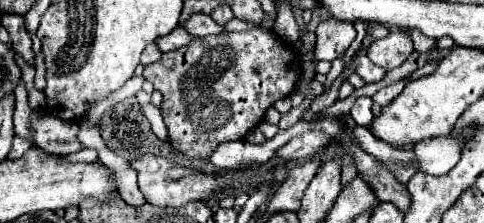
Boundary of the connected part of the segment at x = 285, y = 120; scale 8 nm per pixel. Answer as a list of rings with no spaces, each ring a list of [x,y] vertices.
[[[306,97],[306,101],[304,101],[300,107],[294,107],[294,109],[290,109],[288,113],[284,113],[282,119],[280,119],[280,123],[278,123],[278,127],[280,127],[280,129],[288,129],[288,127],[292,127],[292,125],[300,119],[300,115],[308,109],[308,103],[310,103],[310,99]]]

